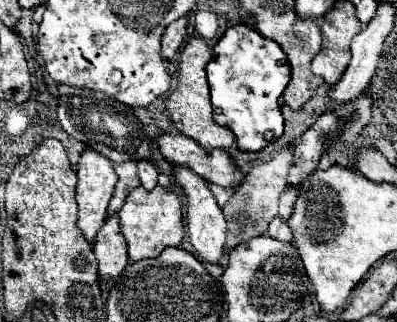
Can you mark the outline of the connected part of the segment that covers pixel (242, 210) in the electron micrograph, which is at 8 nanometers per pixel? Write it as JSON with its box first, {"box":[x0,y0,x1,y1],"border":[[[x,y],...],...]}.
{"box":[223,146,293,254],"border":[[[287,146],[279,154],[275,154],[269,162],[263,162],[255,166],[243,180],[243,184],[235,190],[235,194],[229,198],[229,202],[223,206],[223,214],[227,220],[227,242],[225,242],[225,254],[229,254],[231,248],[237,244],[261,236],[267,232],[269,222],[277,216],[277,200],[283,190],[287,190],[287,172],[293,162],[293,150]]]}

